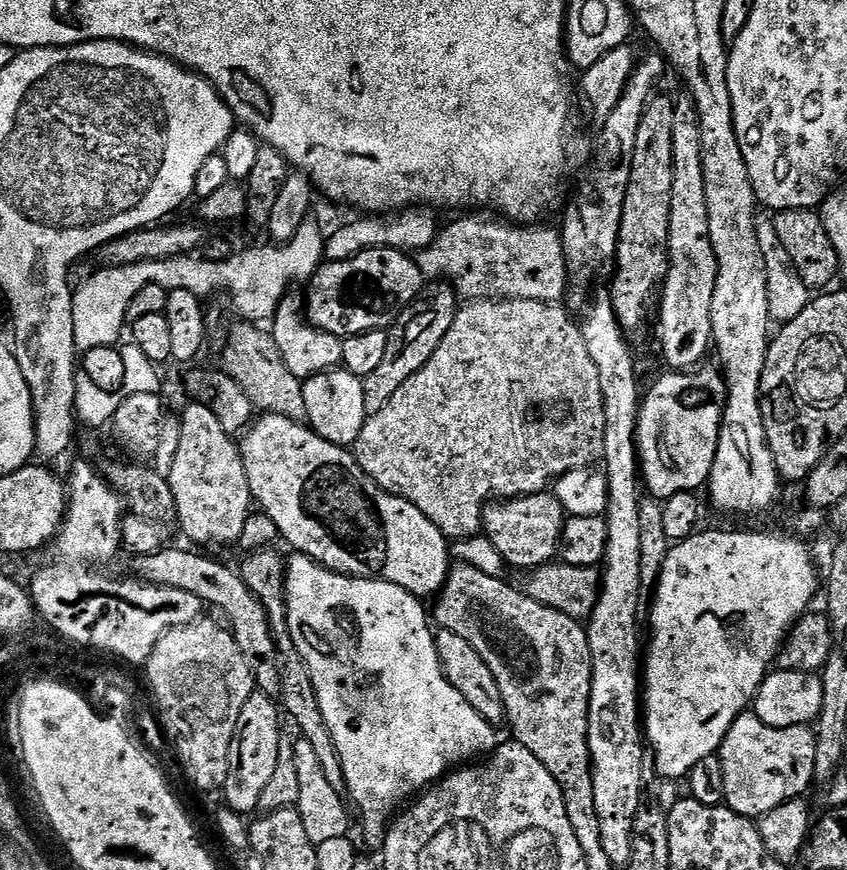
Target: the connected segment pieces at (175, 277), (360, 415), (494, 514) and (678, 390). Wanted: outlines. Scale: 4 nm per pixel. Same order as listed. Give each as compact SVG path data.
M189 254L179 258L170 260L158 260L158 266L152 266L152 260L146 260L146 266L140 268L137 264L127 264L121 268L113 268L104 266L101 267L101 272L96 272L84 285L75 289L75 296L73 298L73 318L74 318L74 334L76 335L76 347L81 353L94 350L98 346L115 345L116 339L120 336L120 331L125 331L126 320L124 324L124 315L128 312L128 303L143 290L147 284L168 284L172 288L185 288L190 291L192 288L197 288L201 294L216 294L221 291L220 287L216 284L216 278L212 278L212 272L192 272L196 270L195 255Z
M337 366L310 376L303 381L303 386L306 398L306 420L312 431L323 440L329 440L331 444L355 445L364 421L370 415L370 407L368 408L370 400L366 395L365 381L353 372L349 372L347 368Z
M537 494L519 498L504 498L492 502L482 512L482 532L488 535L496 552L508 564L516 568L531 570L543 568L557 559L561 551L561 535L564 530L566 513L556 501L555 495Z
M704 367L662 377L640 405L638 456L644 459L644 480L657 497L703 489L714 466L728 385L719 367Z

